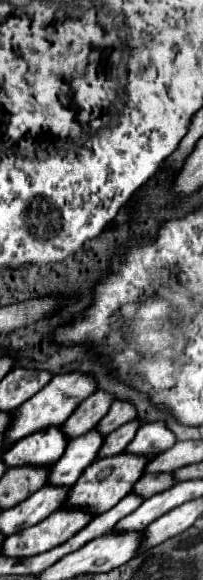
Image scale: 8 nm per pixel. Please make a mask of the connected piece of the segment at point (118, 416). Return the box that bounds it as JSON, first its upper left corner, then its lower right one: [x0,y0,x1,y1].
[95,400,137,436]

